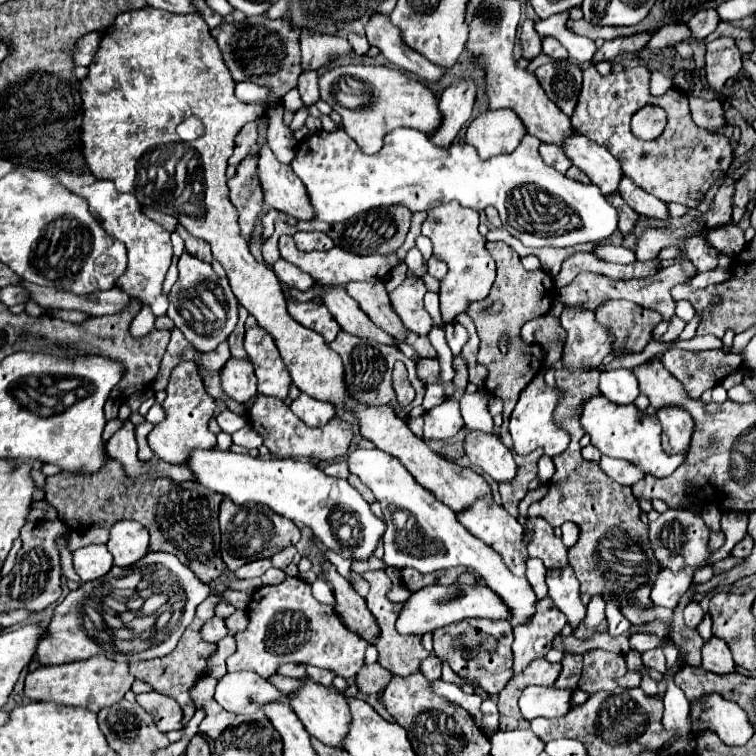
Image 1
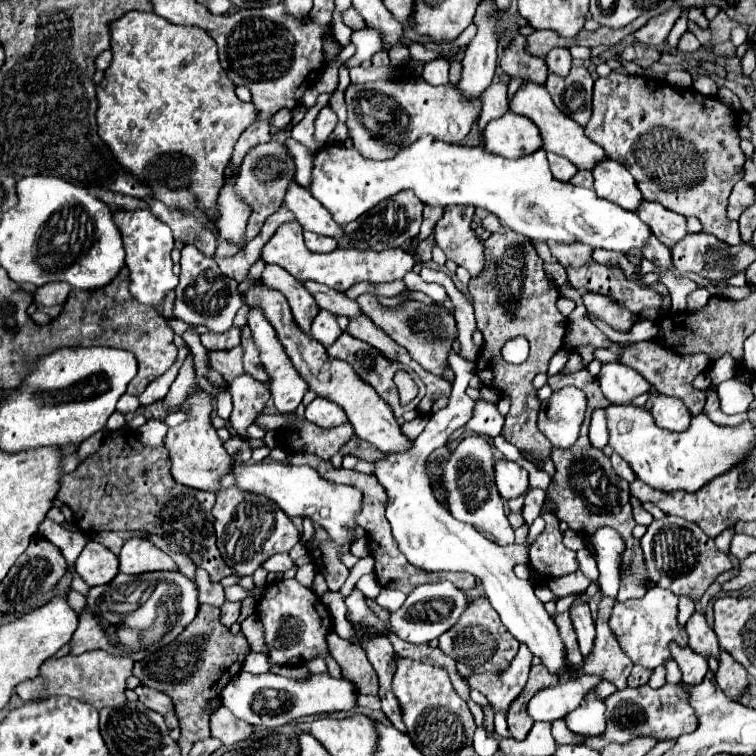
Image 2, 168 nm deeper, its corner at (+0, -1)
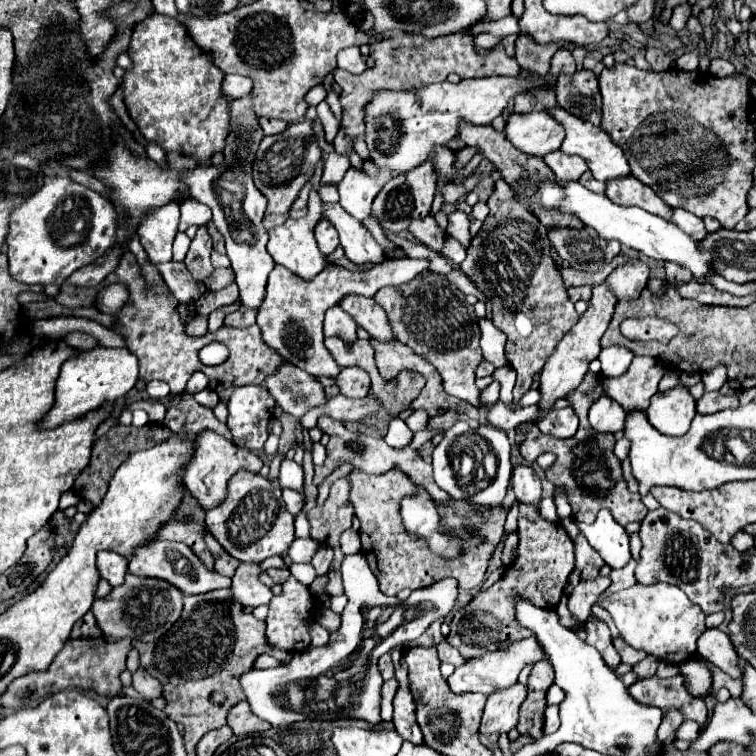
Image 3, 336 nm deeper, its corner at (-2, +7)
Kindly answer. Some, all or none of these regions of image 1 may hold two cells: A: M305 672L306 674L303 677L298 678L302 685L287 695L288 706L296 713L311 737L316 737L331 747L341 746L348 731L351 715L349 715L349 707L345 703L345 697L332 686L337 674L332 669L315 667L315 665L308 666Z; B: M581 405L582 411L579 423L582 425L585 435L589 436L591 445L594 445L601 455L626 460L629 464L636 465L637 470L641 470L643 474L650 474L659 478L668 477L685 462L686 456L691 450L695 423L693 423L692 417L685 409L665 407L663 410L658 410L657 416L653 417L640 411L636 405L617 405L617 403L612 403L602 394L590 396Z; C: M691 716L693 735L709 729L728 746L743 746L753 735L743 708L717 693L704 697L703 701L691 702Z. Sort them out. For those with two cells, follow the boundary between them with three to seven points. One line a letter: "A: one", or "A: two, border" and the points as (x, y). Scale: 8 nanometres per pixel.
A: two, border (305, 675), (307, 674), (322, 684), (331, 685)
B: two, border (657, 416), (656, 418), (660, 424), (661, 447), (668, 454), (678, 453), (685, 457)
C: one

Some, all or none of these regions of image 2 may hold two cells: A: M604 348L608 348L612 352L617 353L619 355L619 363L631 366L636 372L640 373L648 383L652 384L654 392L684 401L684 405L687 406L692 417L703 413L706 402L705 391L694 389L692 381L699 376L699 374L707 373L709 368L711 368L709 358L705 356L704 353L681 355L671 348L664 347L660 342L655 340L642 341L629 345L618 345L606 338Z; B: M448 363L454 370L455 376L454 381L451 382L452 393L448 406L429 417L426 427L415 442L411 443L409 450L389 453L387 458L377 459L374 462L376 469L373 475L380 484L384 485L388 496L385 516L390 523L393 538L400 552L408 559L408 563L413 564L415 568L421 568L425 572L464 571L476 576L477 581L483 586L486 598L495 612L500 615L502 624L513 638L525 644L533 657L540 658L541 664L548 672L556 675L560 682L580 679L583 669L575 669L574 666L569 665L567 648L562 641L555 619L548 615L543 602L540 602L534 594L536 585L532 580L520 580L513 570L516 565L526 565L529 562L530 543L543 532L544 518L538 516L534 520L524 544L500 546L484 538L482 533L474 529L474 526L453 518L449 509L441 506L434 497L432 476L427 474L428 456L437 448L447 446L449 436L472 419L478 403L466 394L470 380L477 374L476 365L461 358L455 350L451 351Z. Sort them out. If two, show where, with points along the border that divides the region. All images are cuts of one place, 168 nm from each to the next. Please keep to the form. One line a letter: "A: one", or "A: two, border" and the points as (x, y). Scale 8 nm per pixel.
A: one
B: one

